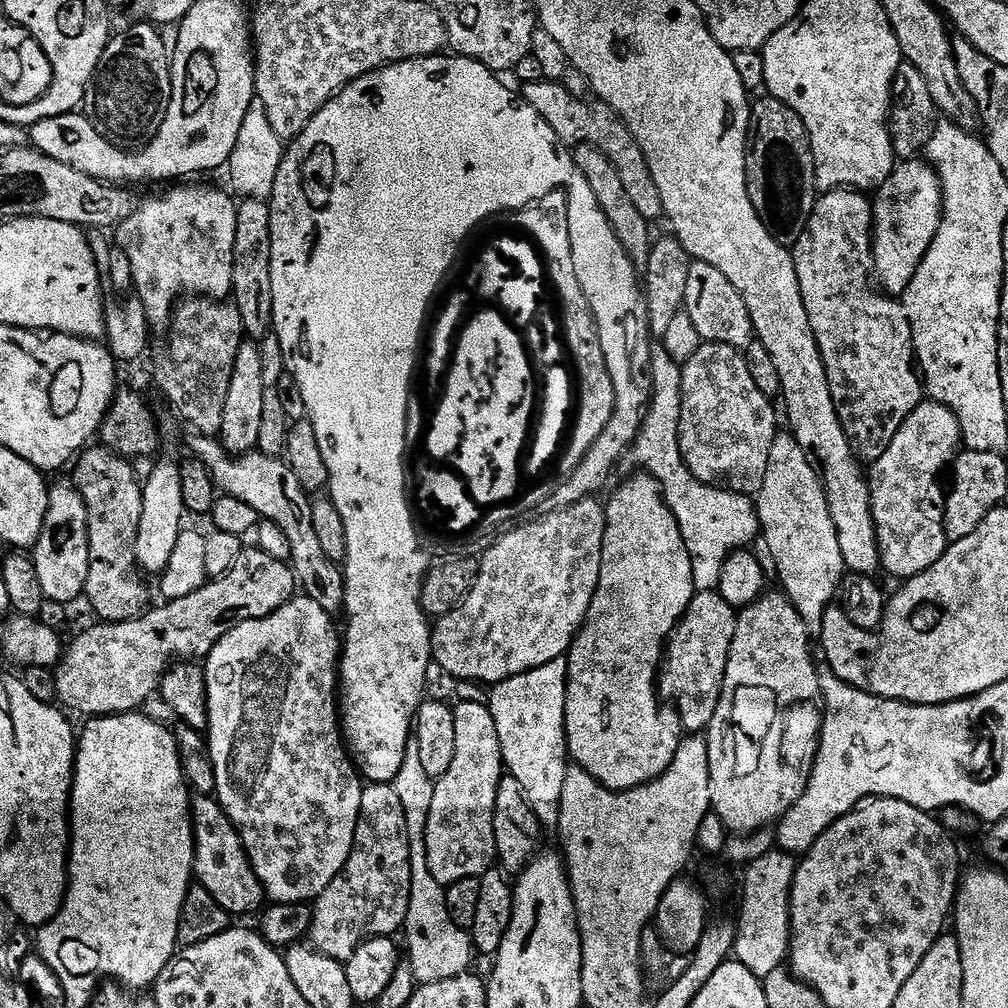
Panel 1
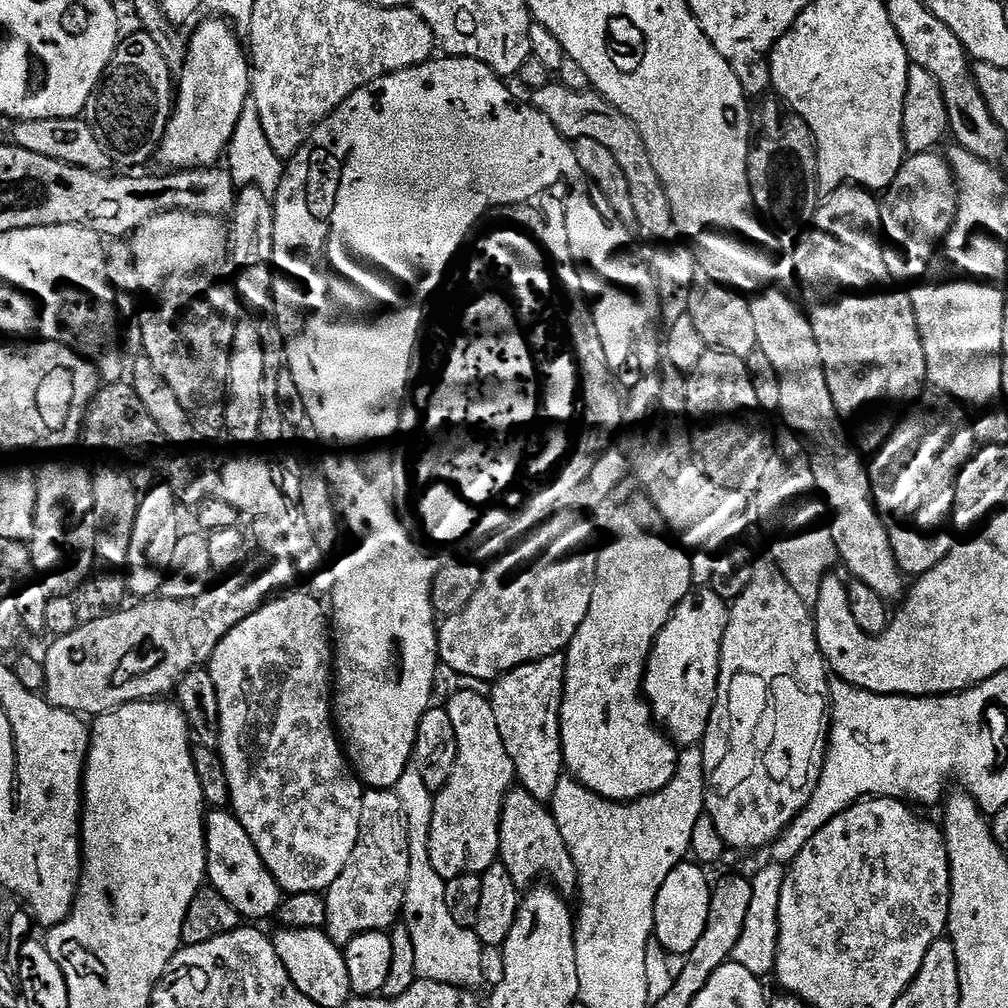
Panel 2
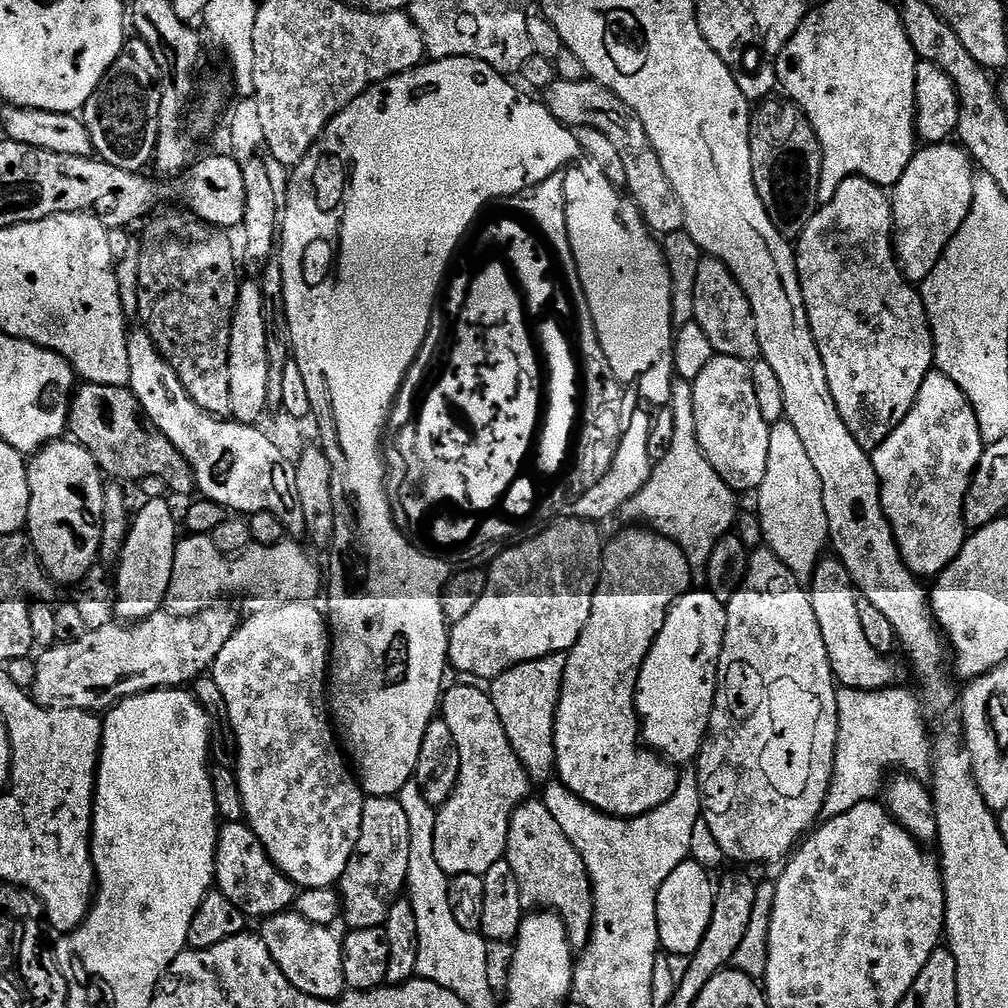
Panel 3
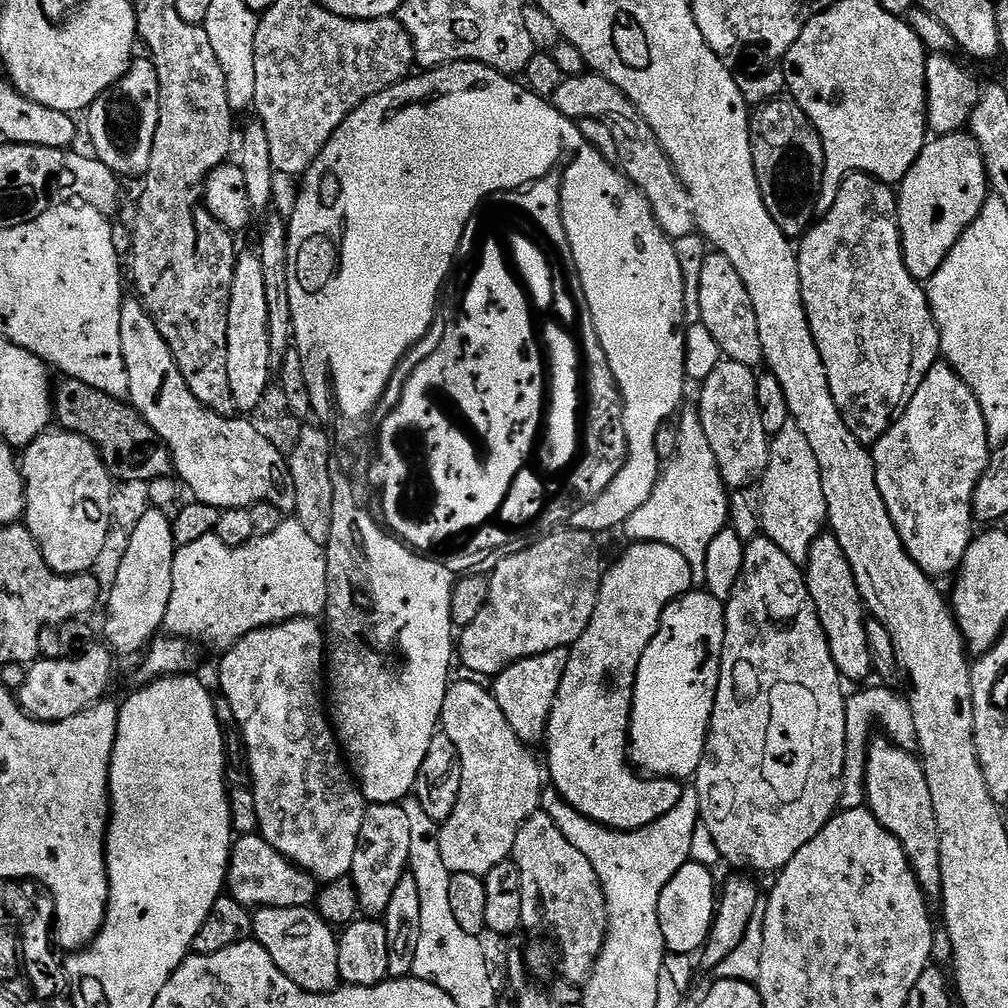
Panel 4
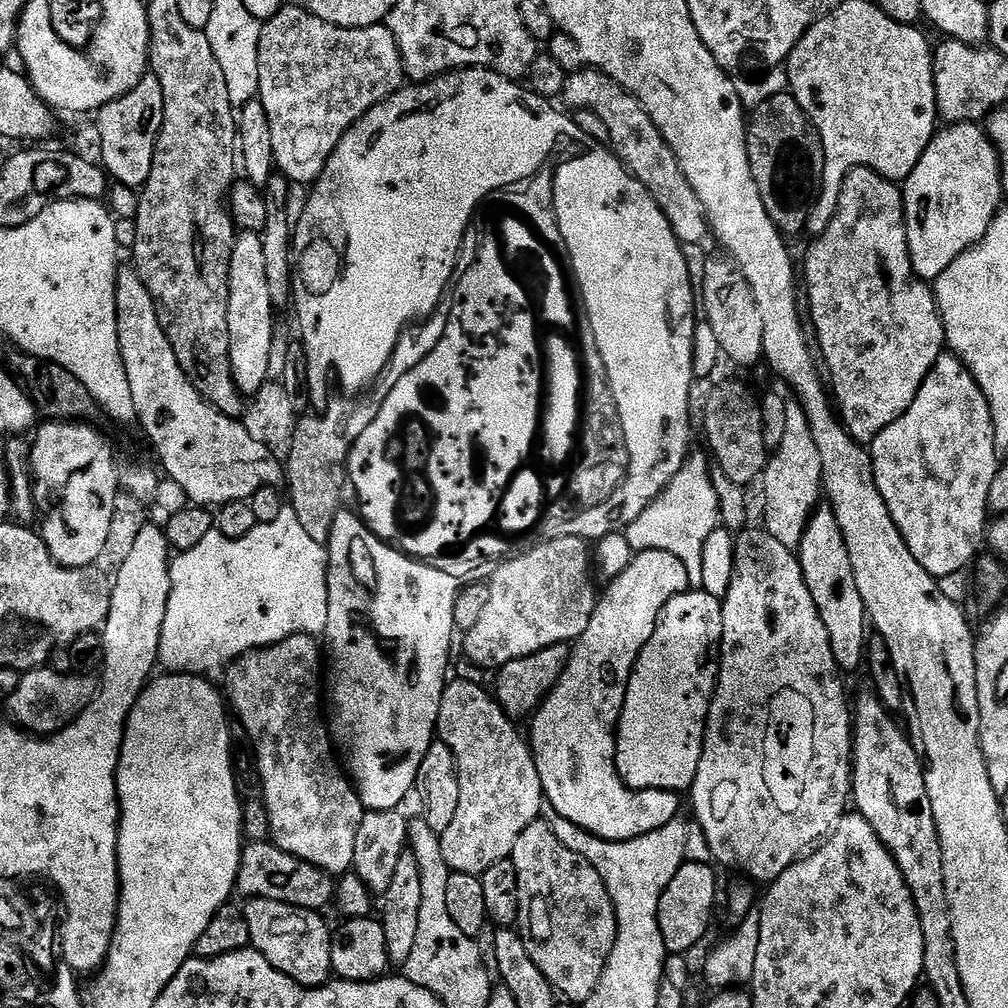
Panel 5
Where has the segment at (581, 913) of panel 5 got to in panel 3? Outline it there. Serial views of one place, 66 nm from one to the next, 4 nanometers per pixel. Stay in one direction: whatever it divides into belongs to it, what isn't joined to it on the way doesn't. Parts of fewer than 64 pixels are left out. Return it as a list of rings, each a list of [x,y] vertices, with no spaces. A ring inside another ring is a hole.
[[[529,798],[512,812],[510,830],[504,841],[504,855],[510,862],[510,870],[514,870],[518,877],[524,909],[555,912],[564,920],[573,949],[585,948],[592,935],[592,919],[596,913],[592,901],[592,880],[588,876],[586,862],[582,862],[578,850],[574,850],[570,838],[562,834],[562,826],[554,822],[543,799]]]

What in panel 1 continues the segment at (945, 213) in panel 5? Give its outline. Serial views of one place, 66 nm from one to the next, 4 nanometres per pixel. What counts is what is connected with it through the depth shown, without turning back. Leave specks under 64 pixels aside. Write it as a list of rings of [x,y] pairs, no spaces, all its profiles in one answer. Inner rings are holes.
[[[913,158],[897,163],[888,181],[881,188],[875,189],[872,200],[872,263],[875,279],[887,295],[893,298],[903,297],[926,250],[930,250],[930,242],[934,242],[938,234],[938,226],[943,216],[944,195],[940,189],[940,179],[931,164],[923,159]]]

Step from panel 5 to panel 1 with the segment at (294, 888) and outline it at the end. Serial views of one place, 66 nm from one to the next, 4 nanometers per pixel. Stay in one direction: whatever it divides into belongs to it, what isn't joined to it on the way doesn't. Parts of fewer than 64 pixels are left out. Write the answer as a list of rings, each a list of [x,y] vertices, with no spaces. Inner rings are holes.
[[[197,795],[192,802],[192,823],[196,830],[195,879],[210,890],[210,894],[214,894],[214,902],[218,902],[229,917],[248,916],[256,911],[259,913],[266,904],[264,887],[252,869],[238,830],[224,813],[219,800],[211,795]]]

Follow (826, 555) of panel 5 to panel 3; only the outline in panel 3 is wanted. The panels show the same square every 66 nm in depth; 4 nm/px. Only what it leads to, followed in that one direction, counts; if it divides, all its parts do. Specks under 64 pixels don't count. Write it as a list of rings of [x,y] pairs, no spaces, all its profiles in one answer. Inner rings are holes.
[[[835,558],[821,559],[810,581],[810,595],[814,615],[818,618],[818,630],[822,630],[822,642],[826,642],[826,654],[830,658],[832,674],[837,681],[845,688],[861,688],[864,692],[874,692],[895,685],[897,683],[895,666],[888,661],[887,655],[876,652],[874,646],[866,642],[866,634],[862,634],[862,622],[858,622],[856,585],[852,583],[844,563]]]

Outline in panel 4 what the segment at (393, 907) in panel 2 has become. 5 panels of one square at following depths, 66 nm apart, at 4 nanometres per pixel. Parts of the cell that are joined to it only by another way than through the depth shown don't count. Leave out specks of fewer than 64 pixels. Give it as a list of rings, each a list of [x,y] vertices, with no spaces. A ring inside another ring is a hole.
[[[368,804],[364,809],[362,830],[354,850],[350,879],[360,899],[360,910],[365,917],[383,917],[390,897],[398,882],[409,871],[410,821],[400,804]]]

